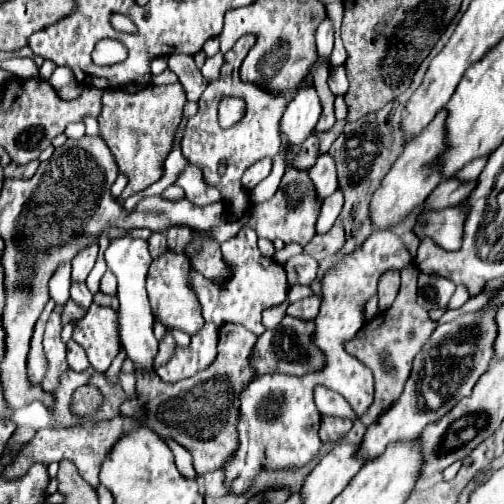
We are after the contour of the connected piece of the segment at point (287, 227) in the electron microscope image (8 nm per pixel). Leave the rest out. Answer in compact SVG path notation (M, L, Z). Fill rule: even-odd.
M286 167L286 173L282 177L282 183L272 199L266 203L252 205L246 213L242 223L252 227L258 237L266 237L270 241L282 239L286 245L300 243L306 245L316 235L316 219L320 215L322 201L316 195L316 189L308 177L308 171L298 171L294 167Z

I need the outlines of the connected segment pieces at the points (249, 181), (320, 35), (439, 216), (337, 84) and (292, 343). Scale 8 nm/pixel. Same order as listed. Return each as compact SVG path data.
M264 157L264 159L260 159L258 163L250 165L248 171L244 171L244 175L242 175L242 185L244 185L244 189L252 191L262 179L268 177L270 169L272 169L272 159L270 159L270 157Z
M328 15L316 29L316 47L318 47L320 57L330 57L332 47L334 47L334 35L332 35L332 19Z
M466 205L446 207L446 209L424 209L416 217L414 235L422 239L432 239L434 245L444 251L458 251L462 247L462 229L466 221Z
M342 65L342 67L334 67L334 69L330 71L328 85L330 85L330 91L332 91L334 95L344 95L344 93L348 91L348 77L346 77L344 65Z
M286 315L282 323L274 331L266 331L264 335L258 337L252 353L252 367L260 373L286 373L286 375L306 375L310 371L320 371L324 355L314 347L312 343L314 335L314 321L302 321Z

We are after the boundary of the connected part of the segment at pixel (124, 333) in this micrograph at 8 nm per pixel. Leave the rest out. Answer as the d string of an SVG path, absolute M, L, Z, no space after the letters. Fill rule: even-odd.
M122 237L116 239L108 245L104 251L104 259L108 269L116 275L118 279L118 301L120 301L120 339L122 345L128 351L128 357L134 361L134 365L140 369L152 371L152 359L158 351L158 341L154 337L154 315L150 311L150 303L146 297L146 273L152 263L152 257L148 253L148 243L146 239L136 239L136 237Z

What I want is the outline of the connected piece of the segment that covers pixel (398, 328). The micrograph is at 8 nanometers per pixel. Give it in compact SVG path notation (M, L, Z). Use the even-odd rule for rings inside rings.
M414 265L404 267L400 271L400 277L402 277L402 287L400 287L400 293L398 293L394 305L388 311L378 313L372 321L368 321L358 331L358 335L352 341L348 341L348 345L346 345L346 349L352 355L356 355L374 373L374 379L376 379L374 403L370 405L366 417L360 419L364 425L376 423L378 417L400 397L404 383L410 375L410 367L412 367L416 353L422 349L422 345L428 341L430 333L436 329L436 323L430 321L428 313L422 307L418 307L418 303L416 303L418 269Z

